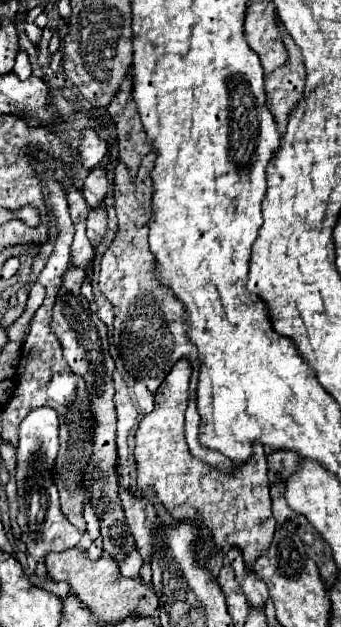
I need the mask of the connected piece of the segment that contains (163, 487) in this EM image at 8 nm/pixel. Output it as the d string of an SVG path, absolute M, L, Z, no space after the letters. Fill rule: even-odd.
M185 358L165 376L155 394L153 412L139 422L135 436L137 482L141 490L151 486L175 520L197 522L203 528L209 528L215 542L215 548L209 548L209 552L239 546L247 568L251 568L257 556L269 548L275 532L265 452L261 444L255 444L253 456L245 464L237 464L237 476L225 476L223 472L217 472L217 468L209 468L209 464L197 460L185 444L189 380L191 364Z

